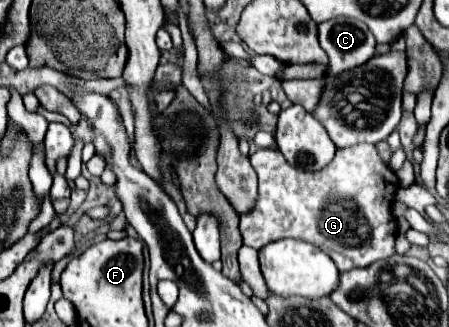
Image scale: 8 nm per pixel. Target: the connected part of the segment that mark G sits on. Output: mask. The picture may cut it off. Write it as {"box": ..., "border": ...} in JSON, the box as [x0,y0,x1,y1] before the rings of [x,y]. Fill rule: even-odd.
{"box":[240,145,398,273],"border":[[[356,145],[336,151],[336,157],[320,171],[300,171],[288,165],[278,149],[258,149],[250,155],[250,163],[258,173],[258,203],[252,213],[240,217],[240,233],[244,245],[262,249],[270,241],[278,239],[300,239],[320,247],[338,267],[340,273],[354,267],[366,267],[374,261],[388,259],[394,255],[396,241],[396,219],[390,213],[394,201],[394,189],[398,189],[398,177],[384,165],[374,145]]]}

